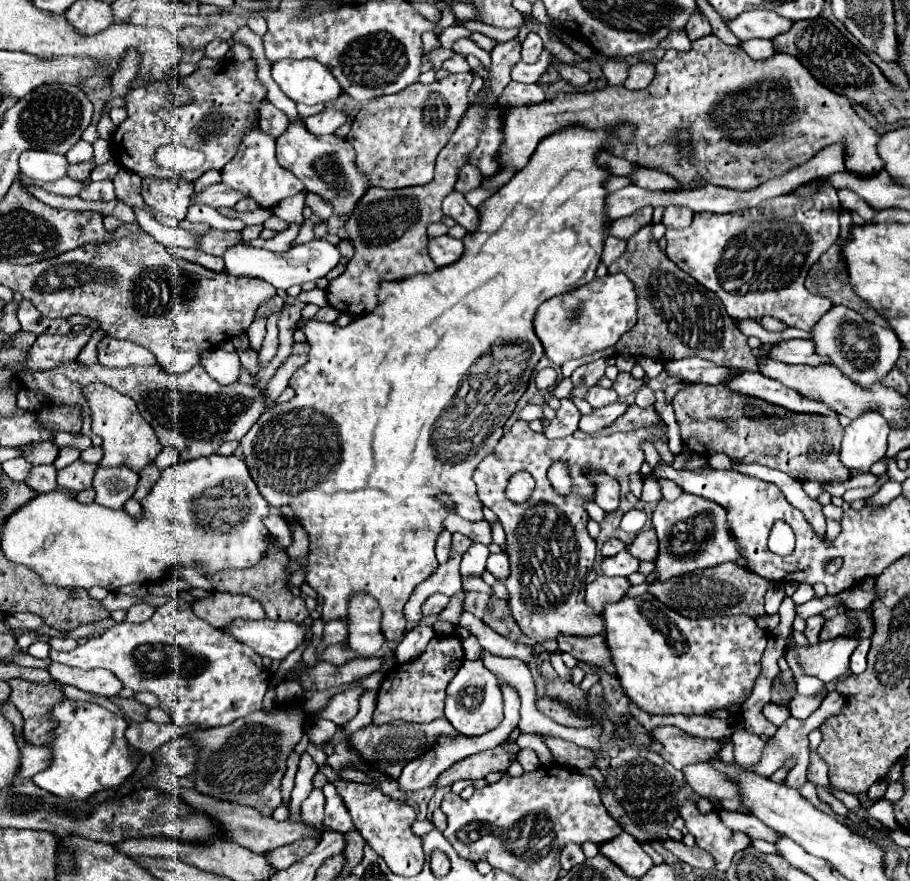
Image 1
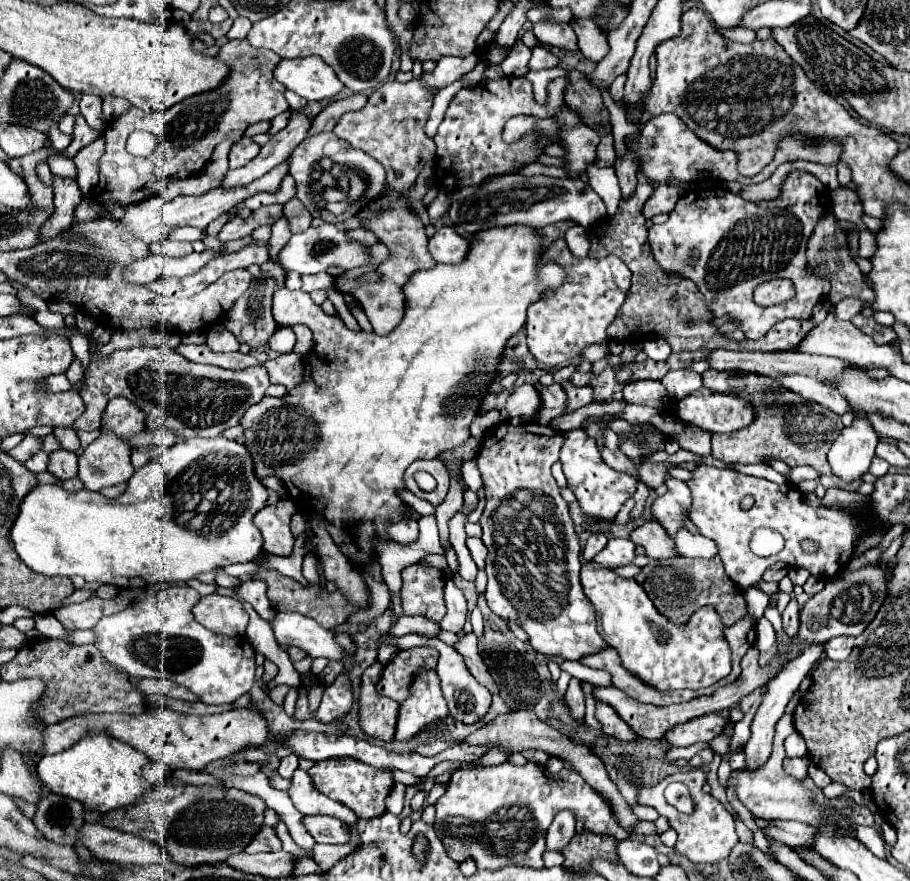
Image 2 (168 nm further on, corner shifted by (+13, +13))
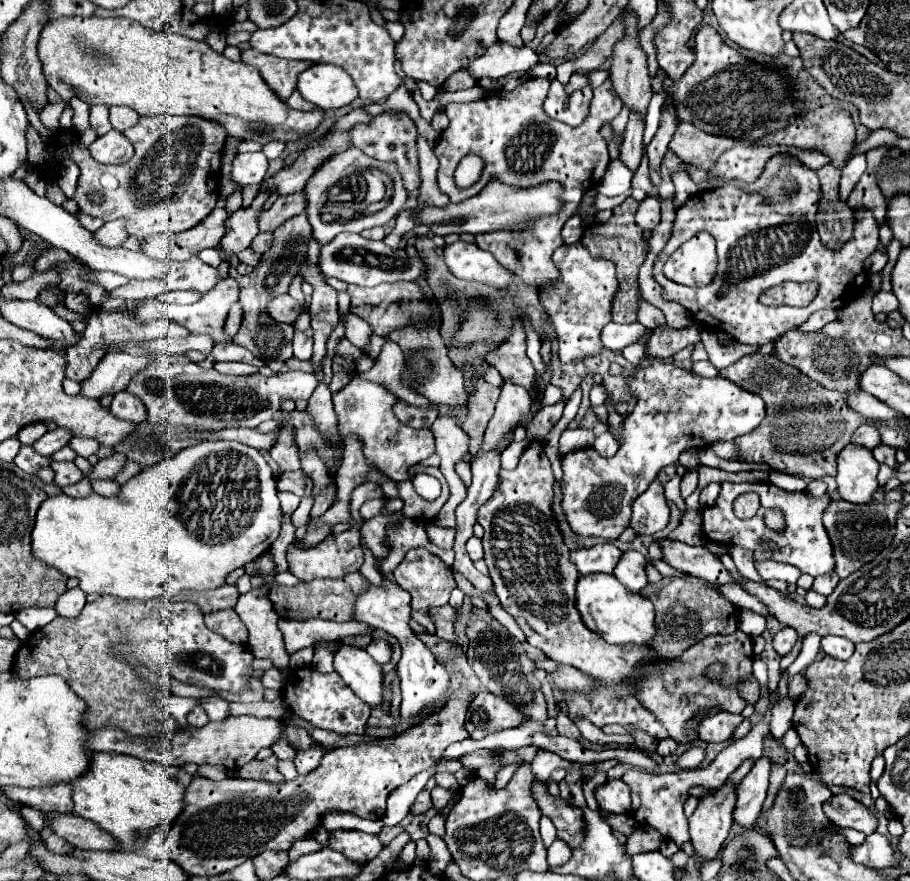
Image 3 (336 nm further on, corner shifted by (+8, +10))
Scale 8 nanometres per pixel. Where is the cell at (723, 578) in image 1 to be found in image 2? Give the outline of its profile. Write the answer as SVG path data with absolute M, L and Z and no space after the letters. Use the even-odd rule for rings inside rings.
M675 556L667 560L651 560L645 568L641 568L635 580L645 588L645 592L657 606L657 610L663 616L671 618L675 624L687 622L687 618L705 604L711 604L717 608L725 626L735 624L747 614L747 602L745 602L743 590L739 590L739 586L735 586L735 582L727 578L719 556L709 560L683 558L683 556Z

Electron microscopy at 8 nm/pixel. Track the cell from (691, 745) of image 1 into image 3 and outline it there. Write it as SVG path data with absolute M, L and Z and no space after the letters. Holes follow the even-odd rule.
M716 713L716 715L710 715L706 717L702 723L700 723L700 729L698 729L698 735L702 741L708 741L708 743L722 743L722 741L728 741L736 727L744 721L742 715L734 715L734 713Z

